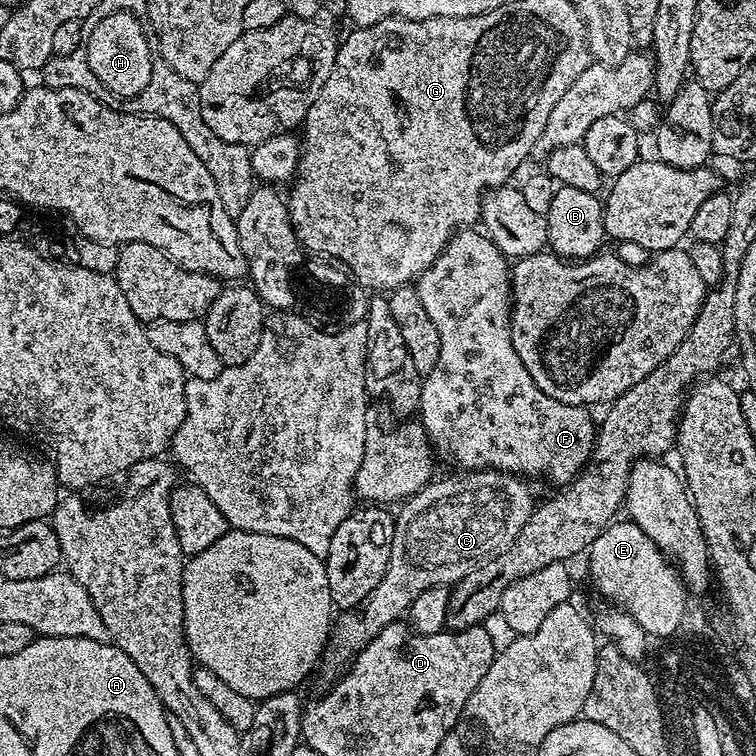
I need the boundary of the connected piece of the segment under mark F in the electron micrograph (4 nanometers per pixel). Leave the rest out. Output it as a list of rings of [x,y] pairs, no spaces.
[[[461,230],[448,241],[444,247],[444,252],[438,254],[438,258],[433,264],[420,275],[420,279],[415,281],[414,287],[418,290],[418,298],[422,298],[422,306],[426,306],[426,314],[438,326],[438,338],[442,338],[442,350],[438,354],[438,366],[430,370],[428,376],[423,377],[420,385],[420,407],[418,409],[418,419],[424,426],[428,434],[429,441],[434,449],[435,455],[444,460],[449,460],[452,464],[460,464],[464,470],[491,470],[493,472],[510,472],[519,474],[521,477],[528,476],[549,476],[556,483],[556,486],[567,486],[588,467],[592,458],[592,448],[596,444],[596,433],[598,431],[597,421],[592,421],[592,416],[587,407],[579,404],[567,404],[558,402],[550,398],[550,394],[542,394],[530,378],[530,370],[518,358],[518,354],[512,345],[510,338],[510,313],[512,311],[512,277],[510,275],[510,260],[504,253],[498,250],[498,246],[493,240],[488,239],[483,231]]]

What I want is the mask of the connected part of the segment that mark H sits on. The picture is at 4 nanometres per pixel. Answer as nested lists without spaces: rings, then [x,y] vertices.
[[[119,12],[104,18],[102,22],[89,29],[86,36],[84,51],[87,54],[87,64],[104,88],[122,98],[141,93],[152,73],[152,44],[149,37],[147,40],[141,24],[143,26],[143,23],[129,12]]]

